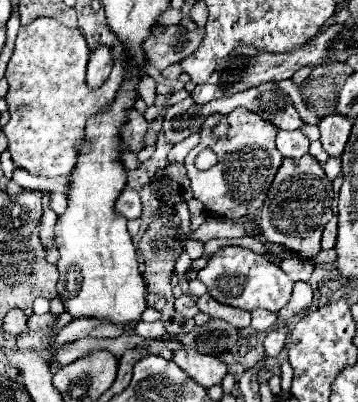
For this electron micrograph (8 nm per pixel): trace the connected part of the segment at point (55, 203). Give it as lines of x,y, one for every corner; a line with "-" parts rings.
50,193
50,201
48,207
56,213
62,213
66,209
66,195
64,193

